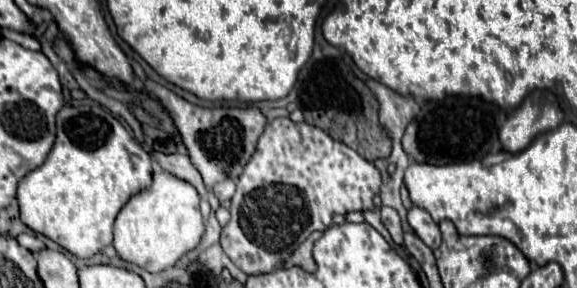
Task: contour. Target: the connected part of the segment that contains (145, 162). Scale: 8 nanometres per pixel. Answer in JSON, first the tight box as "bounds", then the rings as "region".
{"bounds":[18,105,152,257],"region":[[[66,105],[56,117],[56,141],[46,161],[26,173],[18,183],[20,219],[32,231],[42,233],[76,257],[92,257],[112,243],[112,223],[134,193],[150,187],[152,159],[120,121],[100,105]]]}

